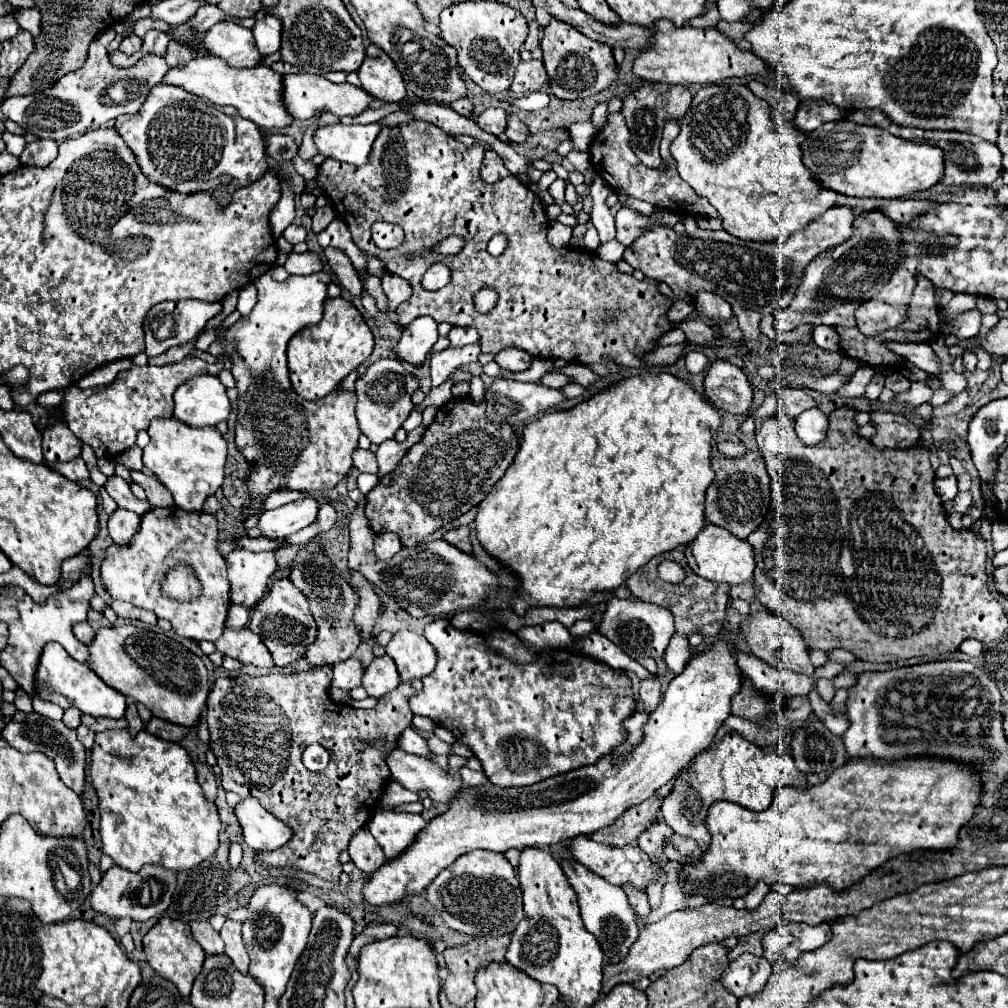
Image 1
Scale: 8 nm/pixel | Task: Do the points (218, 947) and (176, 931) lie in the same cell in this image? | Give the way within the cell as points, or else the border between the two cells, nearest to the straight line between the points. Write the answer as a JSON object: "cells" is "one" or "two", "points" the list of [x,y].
{"cells":"two","points":[[189,923],[189,925],[191,926],[192,934],[196,939],[196,942],[198,942],[198,944],[202,946],[207,956]]}

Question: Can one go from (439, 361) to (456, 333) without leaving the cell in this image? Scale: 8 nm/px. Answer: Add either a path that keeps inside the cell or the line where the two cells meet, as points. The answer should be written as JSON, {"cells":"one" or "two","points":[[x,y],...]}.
{"cells":"two","points":[[450,346],[461,348],[462,346],[469,346],[470,344],[475,344],[476,342],[479,342]]}

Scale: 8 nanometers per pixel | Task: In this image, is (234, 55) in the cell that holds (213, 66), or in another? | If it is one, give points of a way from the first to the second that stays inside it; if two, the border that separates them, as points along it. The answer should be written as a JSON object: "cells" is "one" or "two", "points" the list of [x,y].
{"cells":"two","points":[[205,52],[219,56],[227,62],[228,66],[233,66],[234,68],[253,68],[259,64]]}

